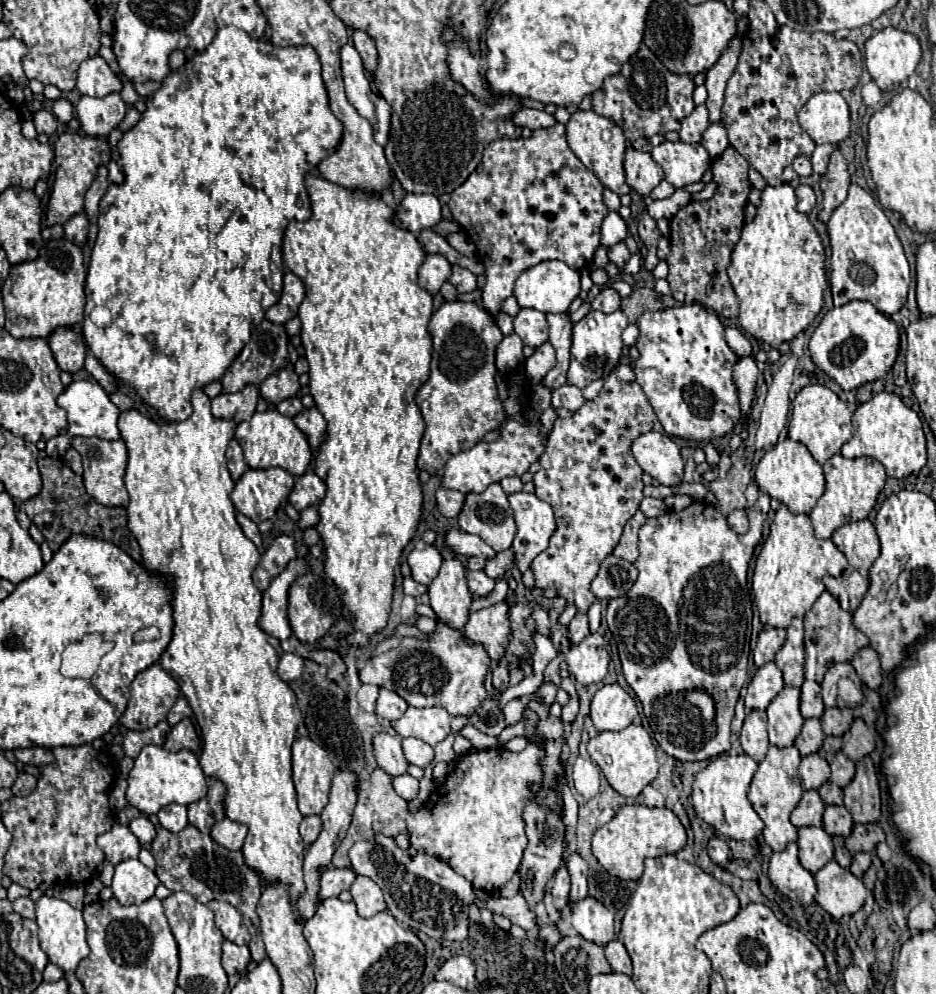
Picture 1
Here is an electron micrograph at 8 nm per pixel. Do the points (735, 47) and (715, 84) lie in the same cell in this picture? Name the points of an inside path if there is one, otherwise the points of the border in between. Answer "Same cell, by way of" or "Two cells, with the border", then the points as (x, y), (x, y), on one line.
Same cell, by way of (727, 68)

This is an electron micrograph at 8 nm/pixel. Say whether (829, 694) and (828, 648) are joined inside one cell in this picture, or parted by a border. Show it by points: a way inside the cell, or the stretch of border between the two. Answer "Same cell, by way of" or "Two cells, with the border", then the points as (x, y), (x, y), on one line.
Two cells, with the border (820, 683), (822, 683), (822, 680), (824, 679), (826, 672), (831, 668), (831, 665), (842, 662), (851, 662)

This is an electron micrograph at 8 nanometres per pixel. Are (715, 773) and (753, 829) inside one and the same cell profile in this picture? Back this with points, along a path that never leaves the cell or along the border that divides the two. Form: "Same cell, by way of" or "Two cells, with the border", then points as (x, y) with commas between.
Same cell, by way of (735, 799)

